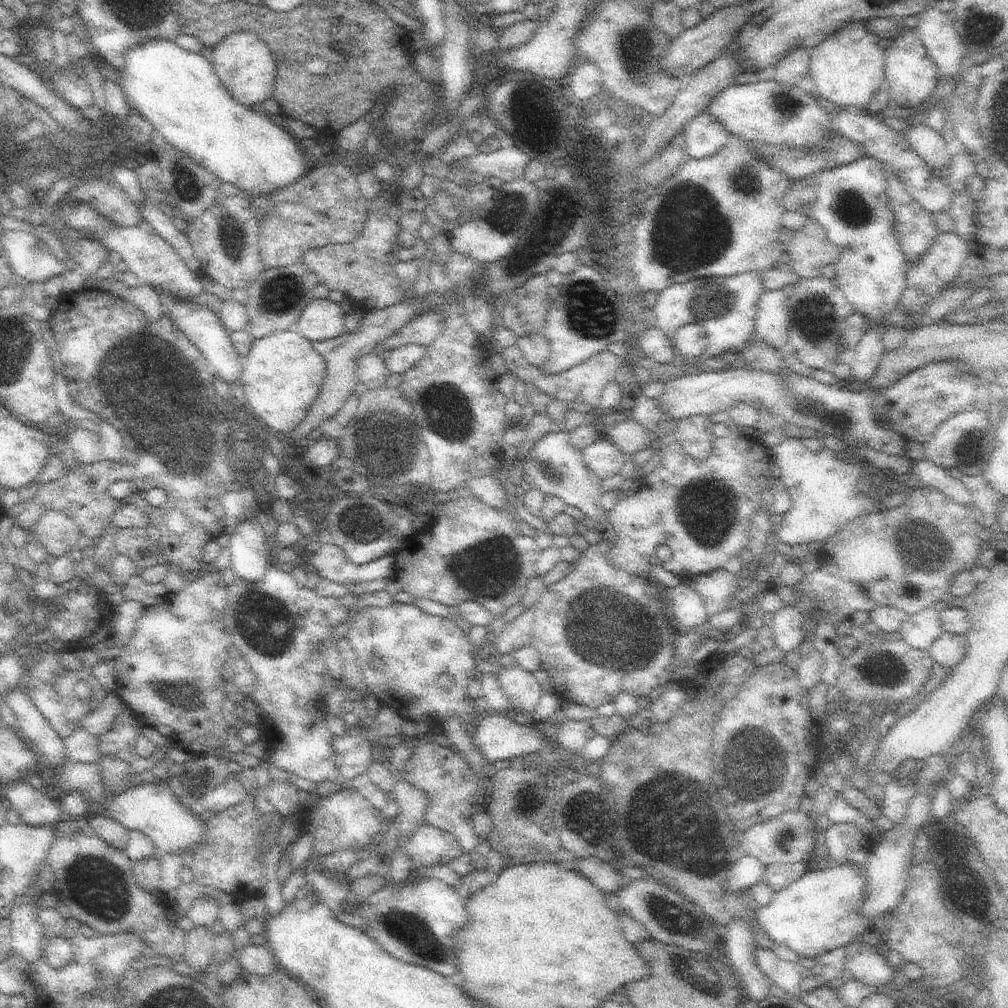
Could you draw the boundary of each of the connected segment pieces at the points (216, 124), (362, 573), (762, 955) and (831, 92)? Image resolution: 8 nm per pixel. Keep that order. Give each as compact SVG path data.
M151 40L125 54L125 64L119 68L119 76L119 86L127 96L129 114L131 110L139 110L151 122L155 134L159 134L167 144L173 144L191 156L199 166L211 170L221 178L221 182L237 186L243 194L251 198L271 196L275 190L293 186L311 172L295 138L287 130L271 124L271 118L257 112L257 108L247 108L235 102L233 96L229 96L229 92L221 86L213 66L203 56L179 48L175 42Z
M321 538L321 548L317 552L303 554L303 550L301 550L297 554L297 560L309 562L319 572L319 576L325 580L331 580L337 584L361 584L361 586L365 586L365 584L379 580L379 578L391 578L393 580L395 554L397 552L393 550L385 558L379 558L375 562L359 566L345 556L343 548Z
M757 946L755 950L755 958L775 988L781 988L787 996L795 1000L803 996L799 984L803 978L807 978L807 968L803 968L797 962L781 960L773 954L773 950L763 950L761 946Z
M849 22L827 36L821 46L809 50L809 76L819 96L827 102L841 106L843 110L867 112L865 106L885 88L885 52L887 50L879 46L879 36L869 30L867 22Z

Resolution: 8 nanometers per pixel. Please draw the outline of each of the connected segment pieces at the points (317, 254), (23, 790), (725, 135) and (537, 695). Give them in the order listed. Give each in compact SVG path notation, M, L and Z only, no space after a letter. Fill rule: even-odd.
M381 194L377 196L371 204L369 204L369 214L367 214L367 222L365 228L361 232L361 236L351 242L351 244L327 244L315 250L309 250L301 262L319 278L319 284L325 284L329 290L339 290L345 294L345 304L353 306L357 314L367 314L367 312L375 312L375 310L385 310L395 306L397 302L403 300L403 288L401 282L395 274L395 260L393 260L393 252L397 250L397 242L399 242L399 234L401 234L401 226L395 224L389 214L387 214L387 206L389 204L397 204L397 198L389 198L389 194Z
M23 780L9 784L5 790L5 798L11 804L11 810L19 814L23 824L39 828L47 824L57 824L63 816L59 810L59 804L45 796L45 792L39 792L31 788L31 784L25 784Z
M701 112L685 126L685 144L691 160L703 160L715 156L731 138L727 126L721 124L719 118L711 116L711 112Z
M517 666L517 668L505 668L497 676L497 680L501 690L509 696L511 710L533 718L533 712L543 696L539 682L533 678L533 674Z

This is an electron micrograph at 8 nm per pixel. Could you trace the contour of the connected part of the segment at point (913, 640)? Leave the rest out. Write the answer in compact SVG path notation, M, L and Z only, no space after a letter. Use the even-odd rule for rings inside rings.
M927 608L921 610L913 616L909 616L909 620L901 626L899 636L901 640L905 640L905 644L917 648L917 650L931 650L933 642L945 634L945 630L941 628L941 614L935 608Z

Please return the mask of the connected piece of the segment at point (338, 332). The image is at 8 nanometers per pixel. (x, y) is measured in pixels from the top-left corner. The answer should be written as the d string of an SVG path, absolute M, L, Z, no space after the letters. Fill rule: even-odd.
M311 300L299 322L297 322L297 332L307 338L311 344L313 342L327 342L339 336L345 336L345 318L347 310L345 306L327 300Z

